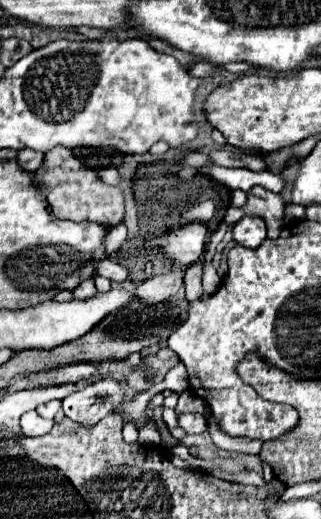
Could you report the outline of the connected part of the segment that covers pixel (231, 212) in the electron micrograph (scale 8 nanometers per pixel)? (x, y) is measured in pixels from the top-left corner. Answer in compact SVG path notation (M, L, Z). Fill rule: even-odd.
M253 187L249 192L250 200L246 204L237 208L231 206L224 217L227 225L235 224L245 215L260 215L266 221L268 227L268 239L276 239L280 235L280 229L284 225L284 209L286 203L282 195L272 193L264 187Z

